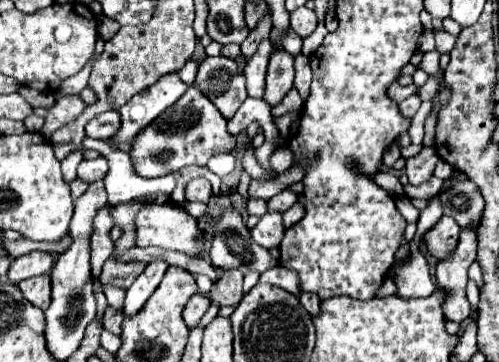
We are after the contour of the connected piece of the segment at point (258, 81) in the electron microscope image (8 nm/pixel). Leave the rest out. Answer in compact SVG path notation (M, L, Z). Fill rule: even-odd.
M261 41L257 53L249 59L247 67L243 69L243 75L247 77L247 93L249 97L263 97L265 95L265 77L267 77L267 65L269 55L273 53L271 41Z

